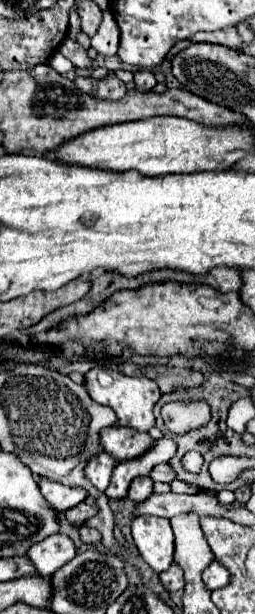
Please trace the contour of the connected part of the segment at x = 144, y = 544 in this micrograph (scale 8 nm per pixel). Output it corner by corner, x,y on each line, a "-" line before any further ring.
138,516
132,522
132,538
142,560
156,572
168,570
174,556
174,538
168,518

